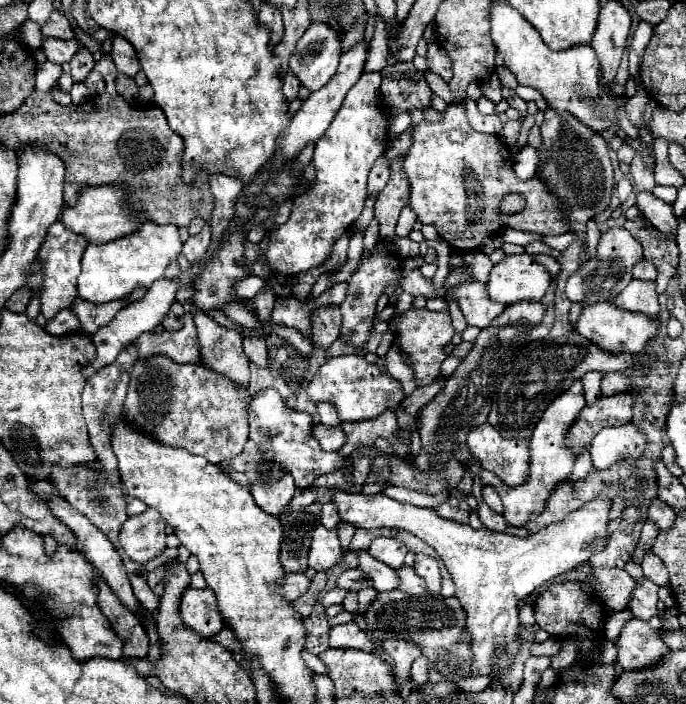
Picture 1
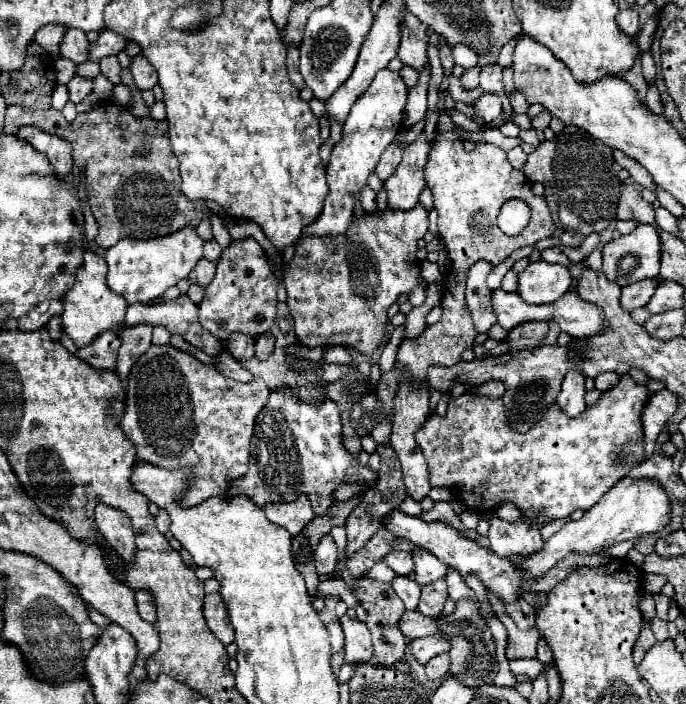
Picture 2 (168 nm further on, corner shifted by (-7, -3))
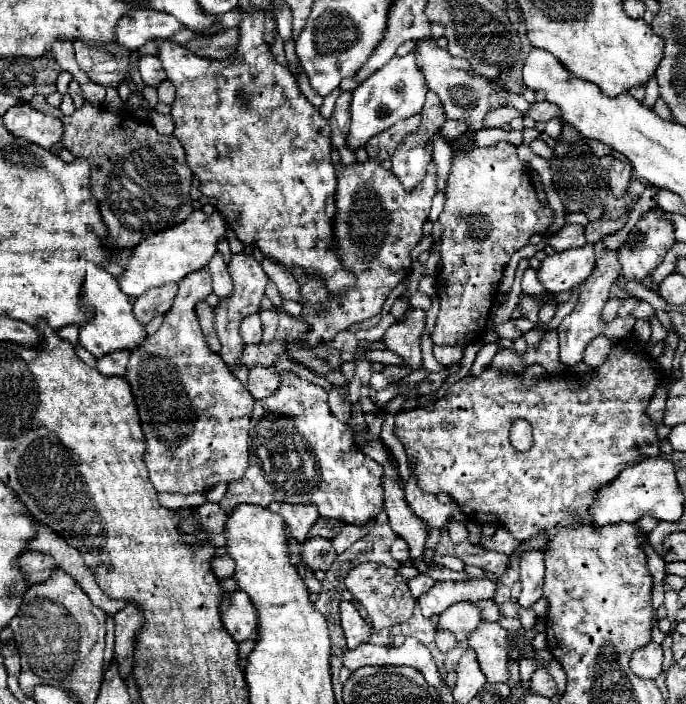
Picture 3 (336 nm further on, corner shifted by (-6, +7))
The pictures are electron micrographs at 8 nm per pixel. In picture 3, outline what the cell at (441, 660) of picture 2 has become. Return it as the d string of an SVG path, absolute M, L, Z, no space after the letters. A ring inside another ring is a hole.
M439 631L437 633L437 647L441 651L451 651L455 647L455 643L457 643L457 639L451 631Z

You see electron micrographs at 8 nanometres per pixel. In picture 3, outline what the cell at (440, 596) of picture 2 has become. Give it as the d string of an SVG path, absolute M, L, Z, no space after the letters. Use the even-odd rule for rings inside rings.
M469 577L467 581L439 581L433 589L419 597L419 607L425 617L433 617L443 613L449 605L459 601L483 601L493 599L497 593L497 583L487 577Z

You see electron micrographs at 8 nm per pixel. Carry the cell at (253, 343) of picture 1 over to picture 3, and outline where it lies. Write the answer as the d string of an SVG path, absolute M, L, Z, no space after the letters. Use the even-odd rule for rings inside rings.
M265 309L265 311L261 313L261 321L263 321L263 329L265 329L265 333L263 333L263 341L273 341L275 331L277 331L279 313L277 313L277 311L269 311L269 309Z

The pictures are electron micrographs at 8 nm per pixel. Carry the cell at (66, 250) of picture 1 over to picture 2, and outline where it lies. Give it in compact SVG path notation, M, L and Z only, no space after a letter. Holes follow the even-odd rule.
M84 249L84 263L76 269L76 281L68 289L64 297L64 311L60 313L64 333L80 347L90 343L98 333L106 329L120 331L120 319L124 319L124 311L128 303L120 299L120 295L112 295L112 291L108 291L108 285L104 283L104 275L106 275L104 257L94 253L92 249Z

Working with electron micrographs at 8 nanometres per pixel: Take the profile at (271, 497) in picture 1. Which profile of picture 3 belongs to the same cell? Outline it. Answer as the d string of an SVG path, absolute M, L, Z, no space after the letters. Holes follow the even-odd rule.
M271 503L269 511L283 517L285 525L289 527L295 541L303 543L307 539L309 529L319 519L315 505L291 505L291 503Z

